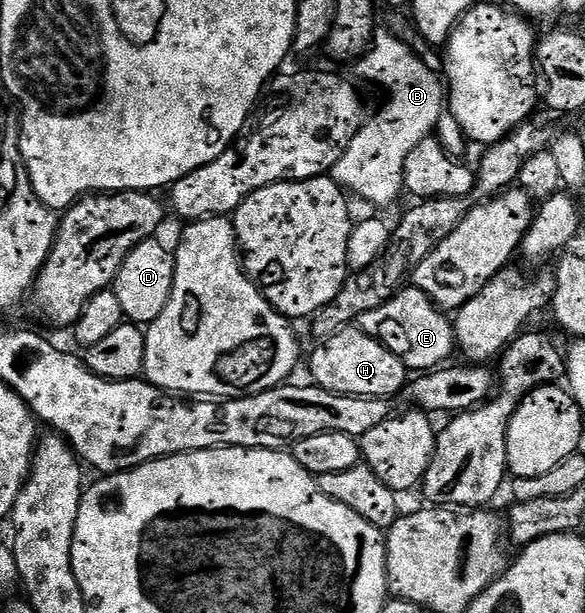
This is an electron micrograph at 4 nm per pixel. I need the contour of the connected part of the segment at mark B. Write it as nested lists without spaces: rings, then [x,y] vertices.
[[[386,29],[375,34],[353,67],[364,82],[375,83],[387,91],[386,104],[359,127],[356,137],[352,137],[348,149],[334,166],[332,178],[351,196],[359,195],[378,207],[386,207],[397,201],[398,194],[403,194],[402,174],[408,153],[420,141],[435,134],[438,119],[444,113],[444,83],[413,54],[410,45]]]

